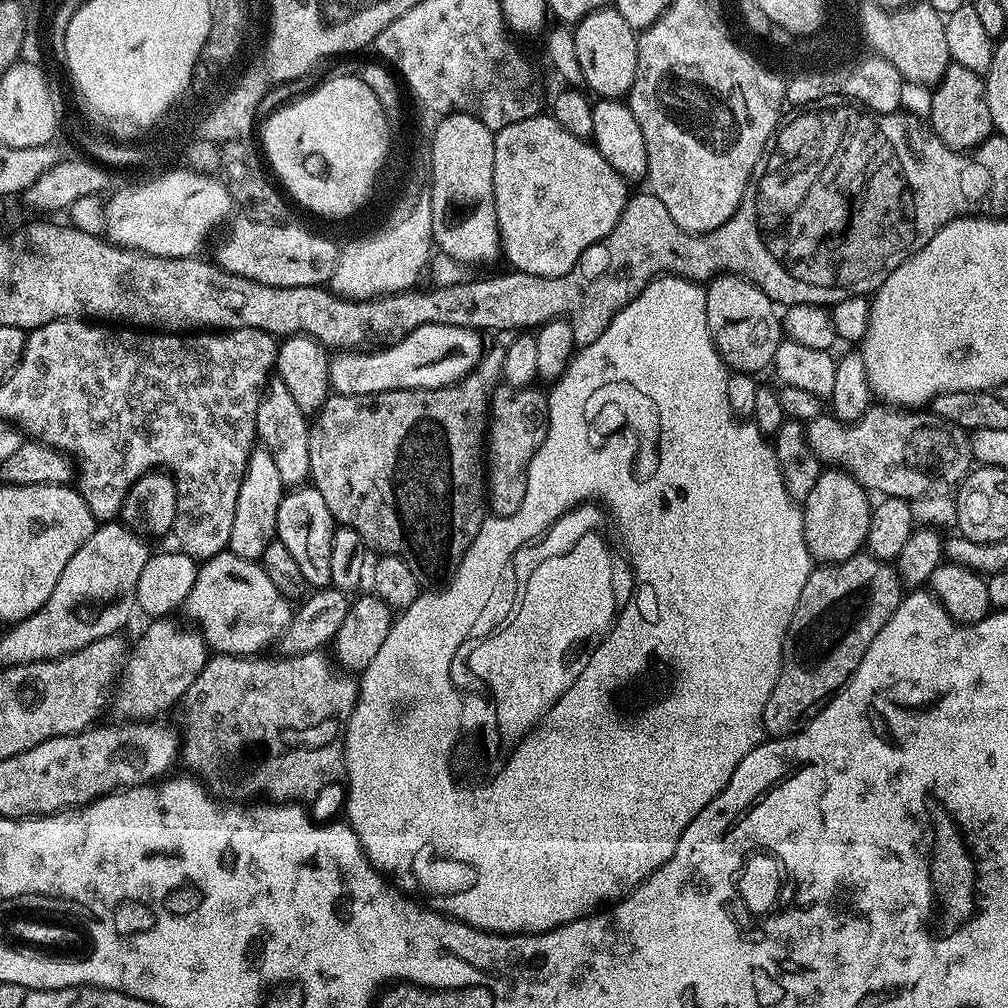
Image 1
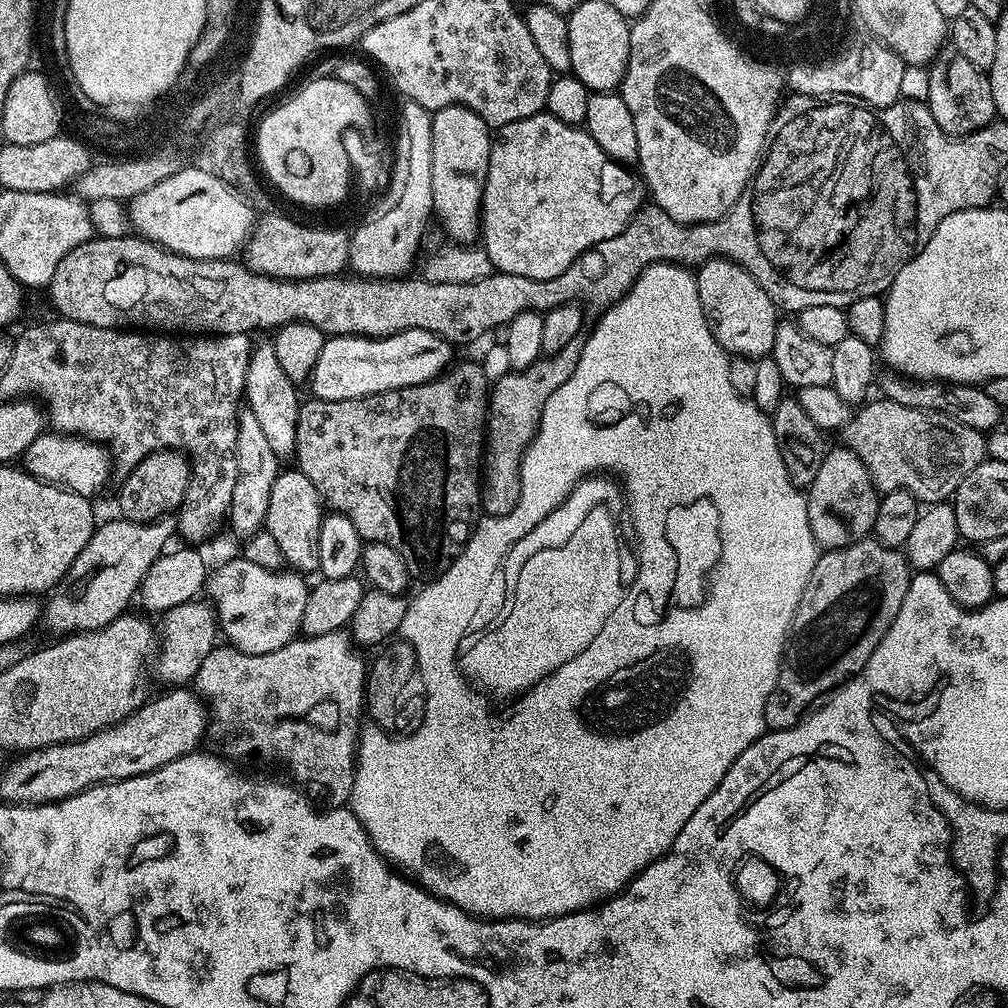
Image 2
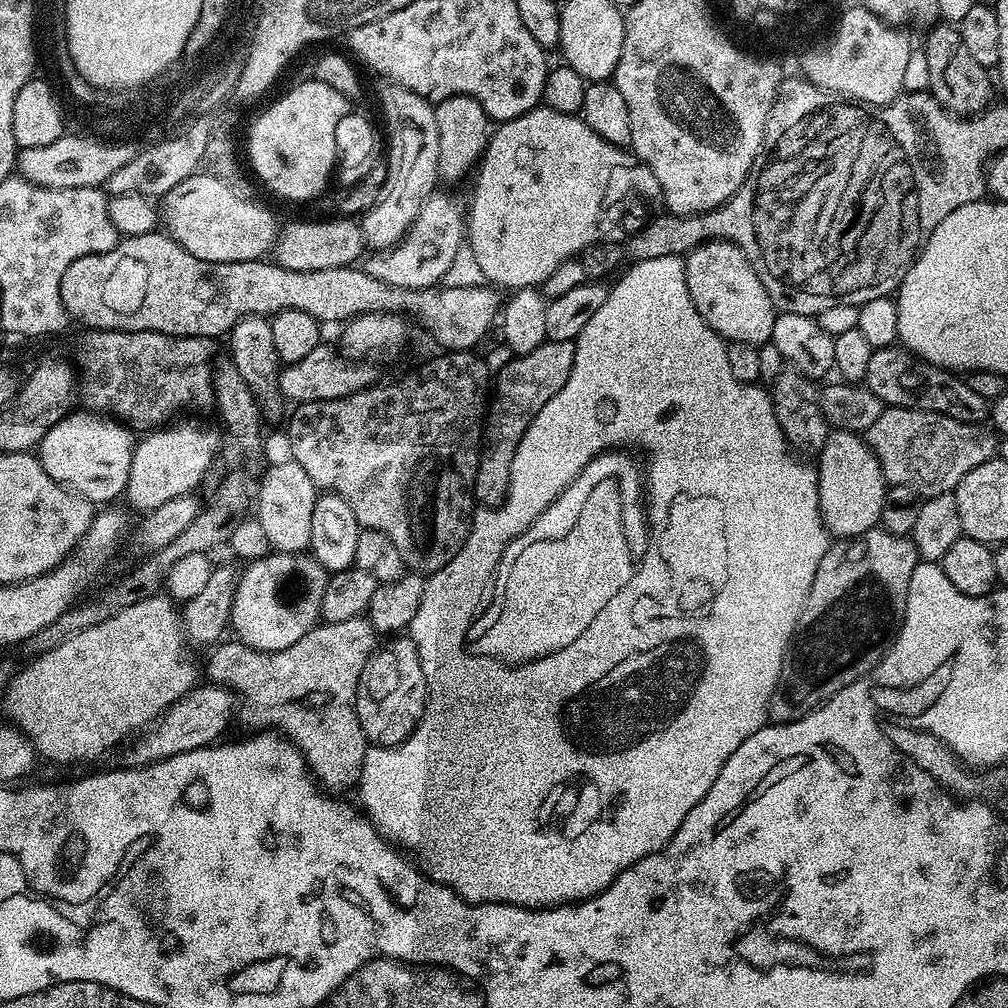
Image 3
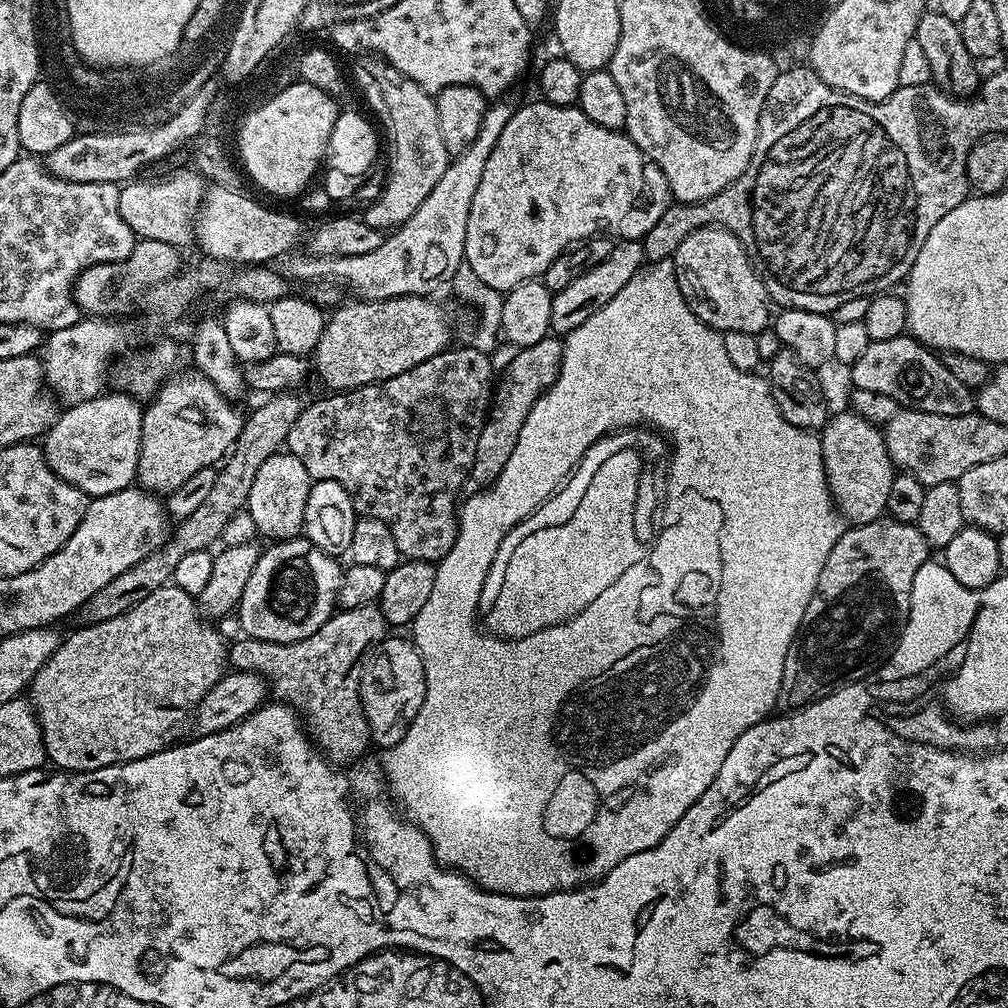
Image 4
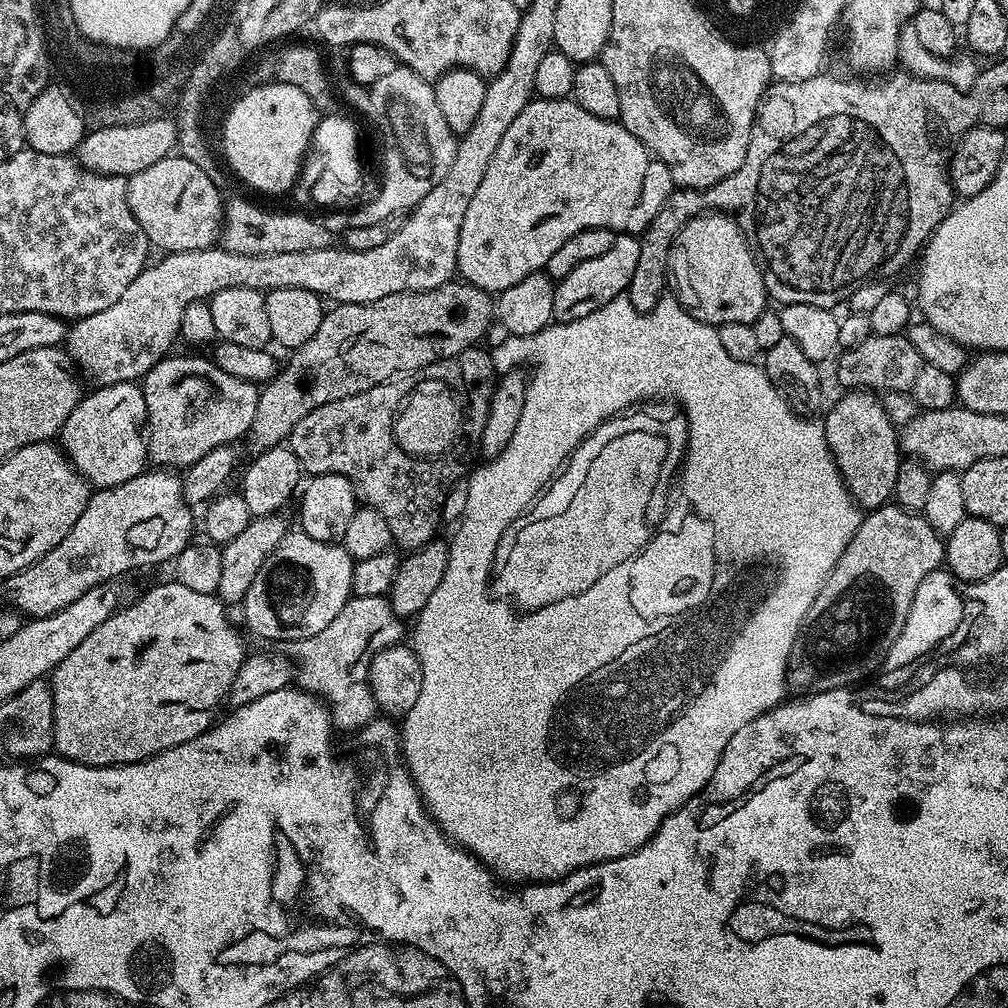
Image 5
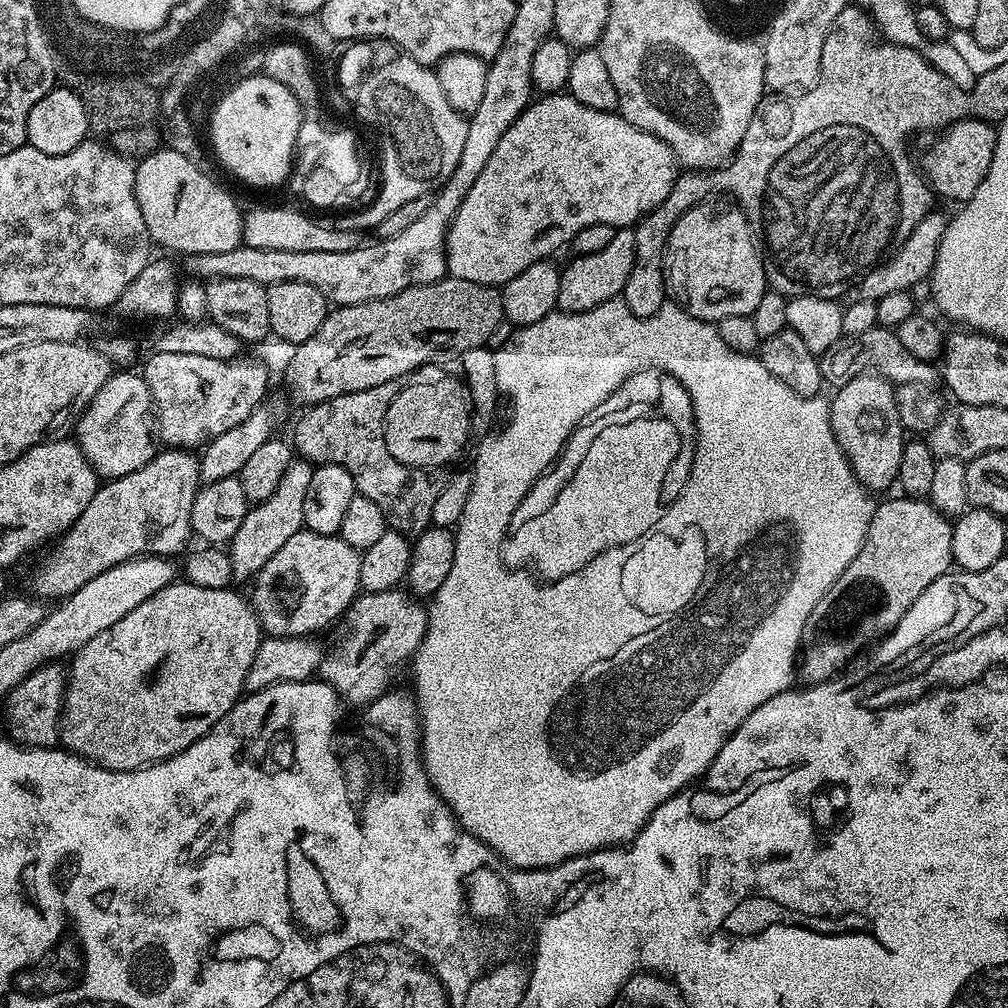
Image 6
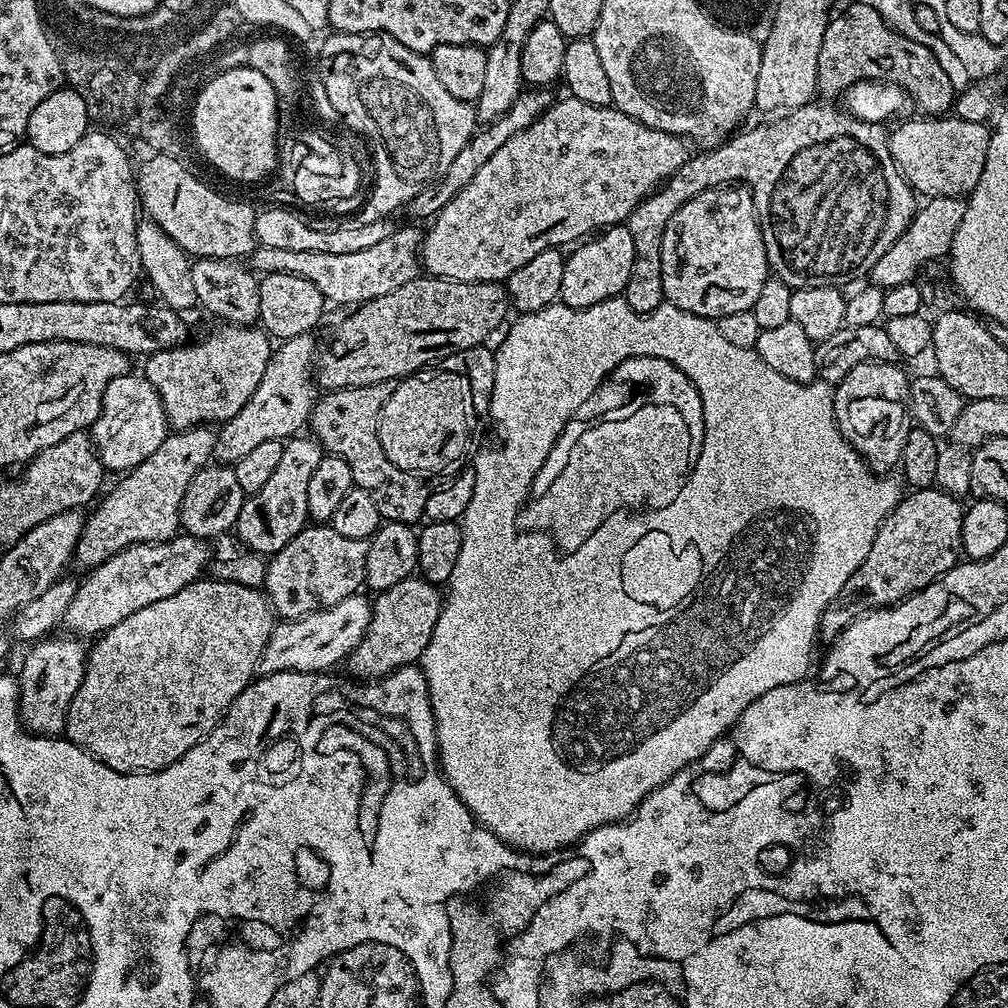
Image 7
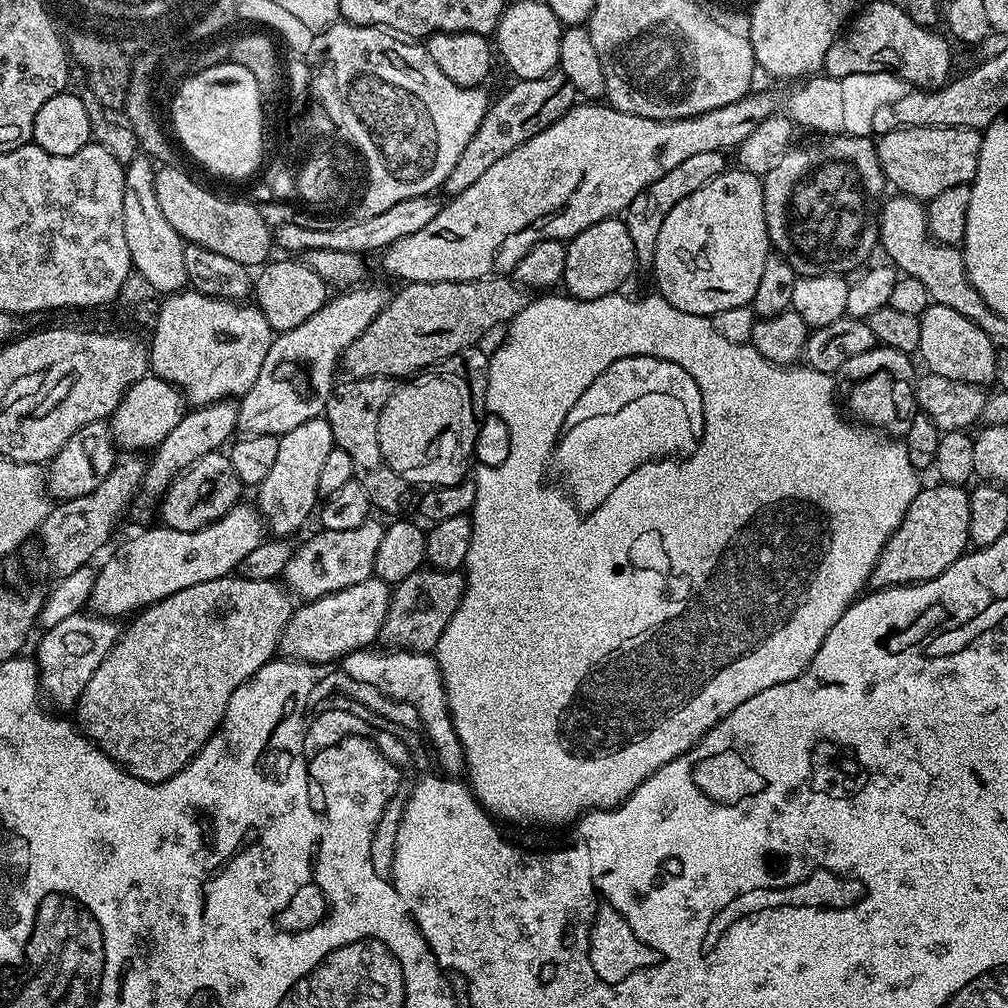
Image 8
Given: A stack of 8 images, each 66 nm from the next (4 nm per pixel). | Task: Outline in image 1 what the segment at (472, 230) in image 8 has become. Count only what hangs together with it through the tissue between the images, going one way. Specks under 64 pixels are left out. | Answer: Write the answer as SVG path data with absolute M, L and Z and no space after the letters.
M551 114L531 116L522 122L510 122L510 126L502 126L502 130L494 133L494 182L492 189L494 190L494 210L496 211L498 234L500 235L500 250L503 259L505 261L508 259L512 263L509 265L515 271L534 274L535 276L561 276L566 274L566 270L570 270L574 266L574 262L578 262L578 258L586 249L594 246L594 242L606 238L606 234L610 234L610 230L614 230L614 226L620 221L620 215L630 195L628 188L630 188L629 181L613 170L610 162L606 162L606 158L602 158L602 154L596 149L595 144L587 139L570 134L570 130L558 126L558 122Z

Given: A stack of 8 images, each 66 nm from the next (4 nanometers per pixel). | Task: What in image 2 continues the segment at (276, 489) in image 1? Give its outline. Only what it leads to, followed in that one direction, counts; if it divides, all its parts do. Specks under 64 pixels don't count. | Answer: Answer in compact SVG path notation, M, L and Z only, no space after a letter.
M247 406L241 407L236 421L236 481L234 494L230 498L227 523L232 523L234 531L240 538L253 536L255 532L264 528L266 506L270 504L270 486L274 486L276 475L282 470L282 460L270 450L270 441L262 434L258 427L258 418Z

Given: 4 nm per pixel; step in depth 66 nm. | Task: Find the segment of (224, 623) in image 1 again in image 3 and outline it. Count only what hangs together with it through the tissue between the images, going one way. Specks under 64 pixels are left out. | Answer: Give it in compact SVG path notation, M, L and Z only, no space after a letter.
M273 551L261 560L251 561L245 568L248 569L239 573L232 602L230 628L231 631L236 631L233 632L235 639L263 652L281 652L286 650L286 646L294 646L298 638L316 627L321 619L322 594L328 585L330 573L311 554Z

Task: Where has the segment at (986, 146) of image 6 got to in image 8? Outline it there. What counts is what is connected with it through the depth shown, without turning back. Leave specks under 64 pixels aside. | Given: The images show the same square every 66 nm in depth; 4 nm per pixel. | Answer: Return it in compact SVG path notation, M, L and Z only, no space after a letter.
M899 128L875 141L884 179L897 193L915 200L933 200L942 190L971 185L978 170L981 133L974 128Z

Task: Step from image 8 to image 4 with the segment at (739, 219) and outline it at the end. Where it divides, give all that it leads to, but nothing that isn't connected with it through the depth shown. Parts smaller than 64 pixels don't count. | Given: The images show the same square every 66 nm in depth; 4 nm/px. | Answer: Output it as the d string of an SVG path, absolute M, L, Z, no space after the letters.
M703 228L694 230L694 234L686 234L682 246L678 246L670 259L682 298L686 298L690 310L694 310L703 324L709 324L721 334L741 332L751 336L769 327L770 301L766 286L742 242L738 242L727 228Z

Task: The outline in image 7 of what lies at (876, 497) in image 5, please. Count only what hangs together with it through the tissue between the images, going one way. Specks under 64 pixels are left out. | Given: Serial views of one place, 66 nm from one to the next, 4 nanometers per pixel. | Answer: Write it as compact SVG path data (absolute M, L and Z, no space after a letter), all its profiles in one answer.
M873 362L854 366L835 385L832 393L832 419L869 468L877 474L888 474L902 458L906 434L910 427L909 409L906 407L910 376L896 362Z

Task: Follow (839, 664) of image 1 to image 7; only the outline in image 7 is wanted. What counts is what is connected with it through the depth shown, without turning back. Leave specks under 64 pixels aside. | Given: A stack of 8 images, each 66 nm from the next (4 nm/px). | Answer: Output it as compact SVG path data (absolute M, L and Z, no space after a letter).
M935 486L917 488L900 499L896 509L880 524L878 534L870 546L870 554L866 554L866 562L862 562L862 566L858 566L858 570L850 574L846 586L842 586L842 590L833 598L830 606L826 606L820 619L819 639L825 642L835 640L864 613L874 612L877 608L890 608L893 604L905 600L913 592L922 591L926 585L933 584L956 567L962 556L962 522L965 513L960 504L961 501L957 497L941 492Z

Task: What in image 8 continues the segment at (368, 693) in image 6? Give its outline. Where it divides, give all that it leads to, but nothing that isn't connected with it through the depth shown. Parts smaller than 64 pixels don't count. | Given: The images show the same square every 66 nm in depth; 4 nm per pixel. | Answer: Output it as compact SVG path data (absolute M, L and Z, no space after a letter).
M425 566L419 572L410 574L410 578L402 578L402 582L392 588L386 622L380 630L379 639L385 640L388 643L385 645L392 650L431 653L438 646L438 638L442 638L442 630L446 630L450 618L454 616L454 610L458 610L463 593L464 578L459 571L439 572L437 568Z

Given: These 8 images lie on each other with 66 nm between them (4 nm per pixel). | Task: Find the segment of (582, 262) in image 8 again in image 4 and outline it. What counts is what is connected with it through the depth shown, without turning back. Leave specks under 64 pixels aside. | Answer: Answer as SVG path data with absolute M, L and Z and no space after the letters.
M622 240L615 246L617 248L609 252L607 249L606 255L597 264L591 265L581 276L574 278L570 286L555 292L550 306L550 329L553 333L567 334L582 326L590 314L606 306L606 302L610 302L610 298L614 298L614 294L618 294L618 290L622 290L622 286L626 286L626 282L630 282L630 278L634 278L634 274L640 271L646 260L643 243L638 240Z

